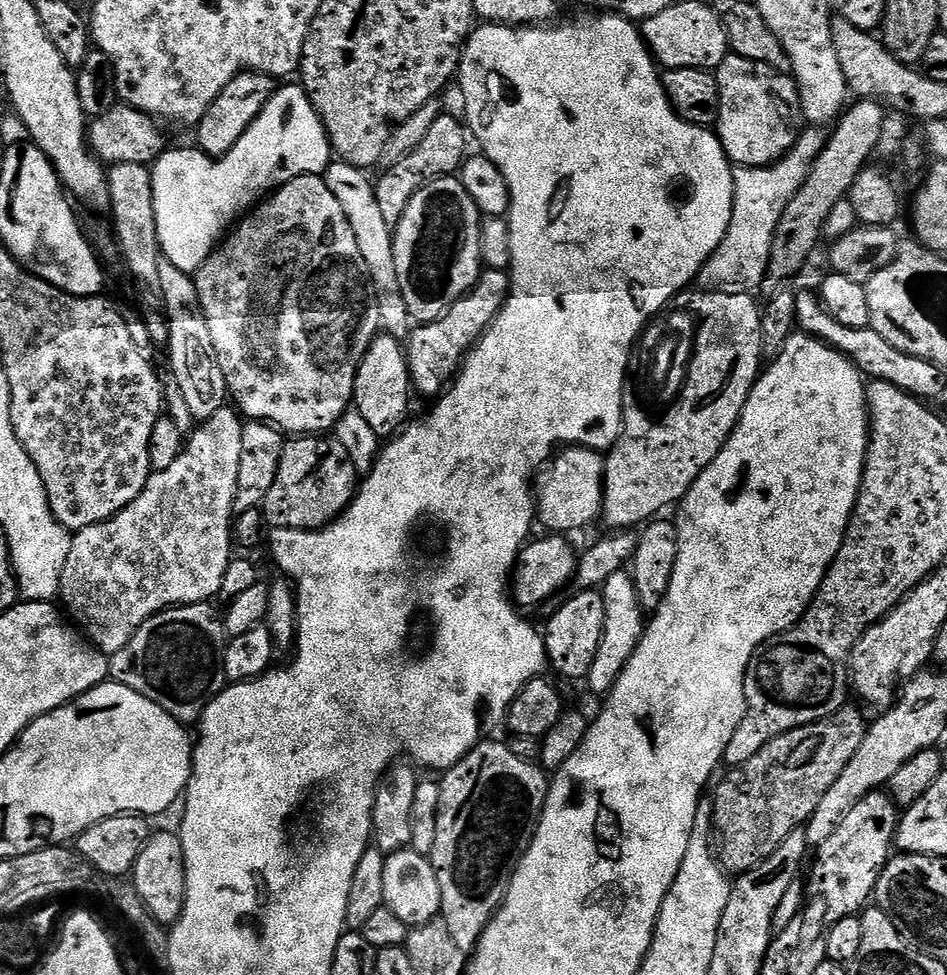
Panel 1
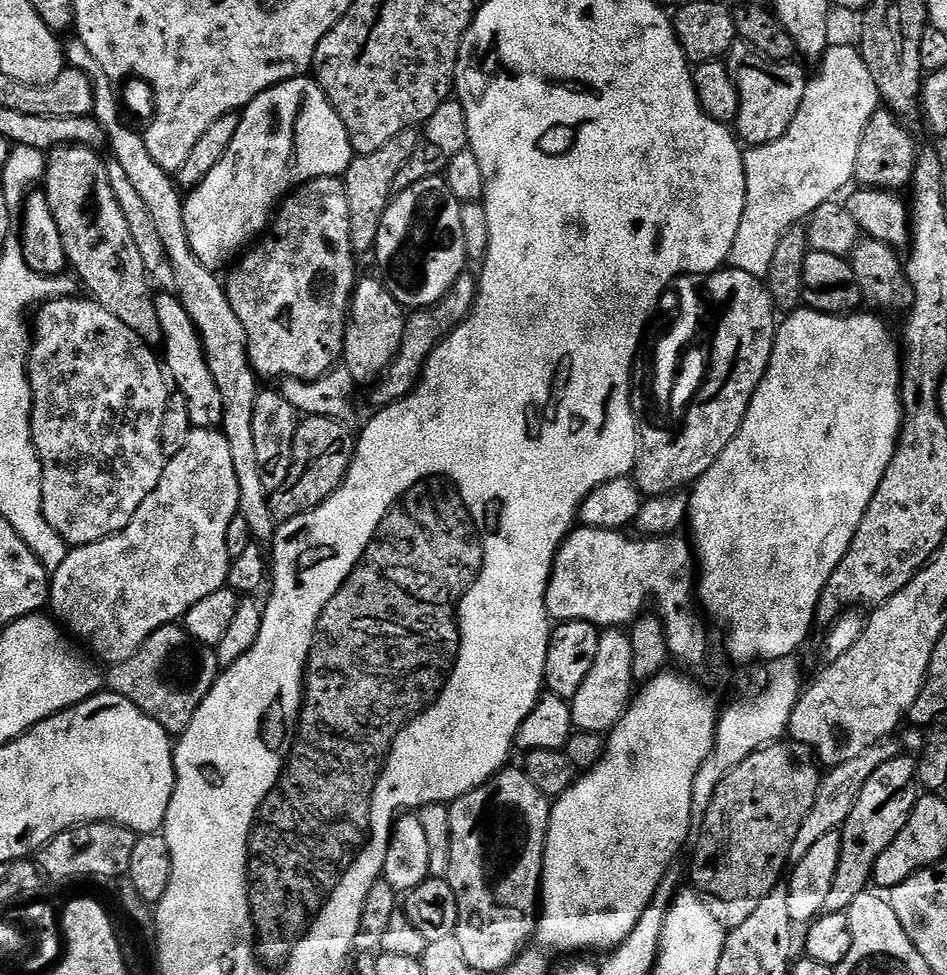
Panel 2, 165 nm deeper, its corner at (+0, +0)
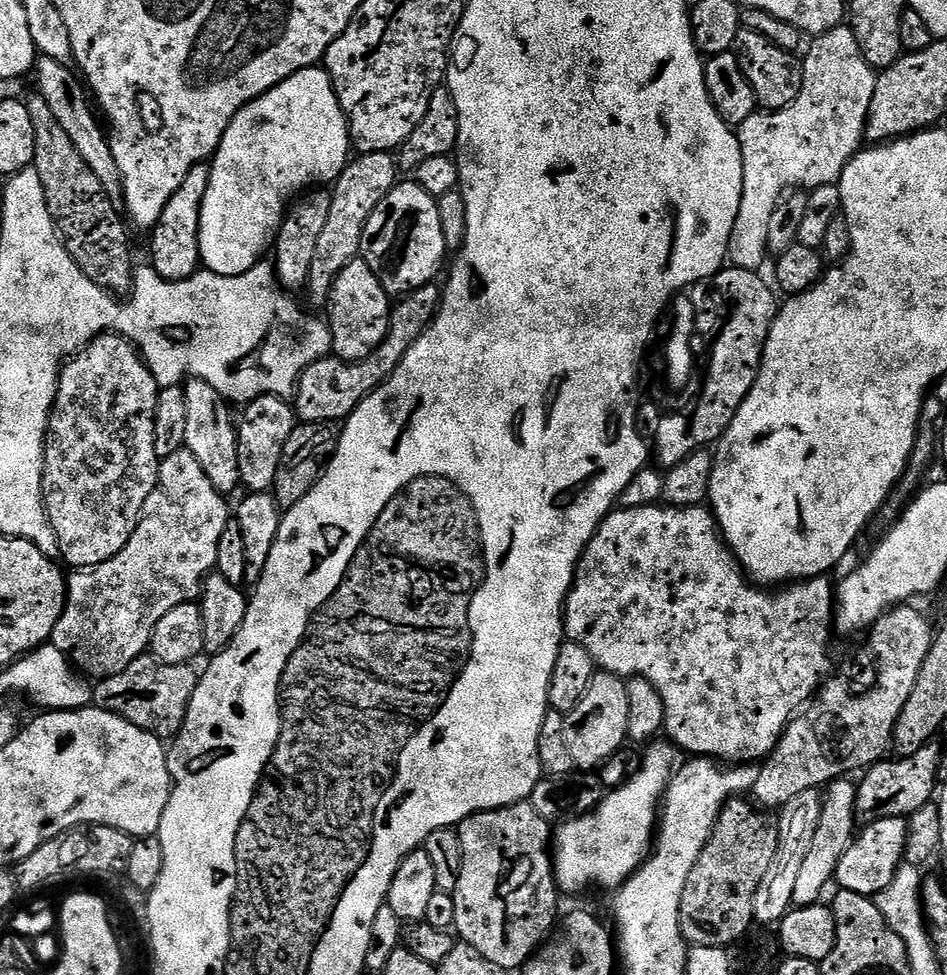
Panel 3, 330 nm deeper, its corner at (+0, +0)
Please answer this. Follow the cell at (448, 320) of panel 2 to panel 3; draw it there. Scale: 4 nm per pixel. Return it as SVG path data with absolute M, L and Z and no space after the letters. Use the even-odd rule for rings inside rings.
M433 282L421 288L415 288L413 292L399 297L398 303L392 310L392 321L388 327L388 336L382 342L382 346L378 346L378 350L374 350L374 354L370 354L365 360L359 360L357 364L351 364L345 360L327 358L316 361L308 366L301 374L296 386L294 411L297 417L305 424L331 425L333 422L336 422L332 420L337 420L337 422L347 420L350 413L352 413L377 386L391 378L392 372L398 366L400 359L408 353L410 346L414 346L414 342L418 342L418 338L423 336L424 331L432 325L433 318L435 318L436 313L440 311L441 295L441 285Z

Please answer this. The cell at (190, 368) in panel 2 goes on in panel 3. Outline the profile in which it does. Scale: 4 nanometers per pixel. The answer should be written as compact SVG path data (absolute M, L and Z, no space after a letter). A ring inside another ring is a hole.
M189 379L183 385L186 394L186 438L184 447L194 458L198 458L198 466L206 470L206 478L222 494L229 494L241 487L238 470L238 442L236 441L237 421L232 420L232 412L227 399L210 386L210 383L197 379Z

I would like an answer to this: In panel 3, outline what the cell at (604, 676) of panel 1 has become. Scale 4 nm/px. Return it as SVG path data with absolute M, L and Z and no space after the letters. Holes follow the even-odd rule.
M597 671L590 686L586 686L586 694L582 694L582 702L578 702L578 706L574 706L574 710L566 716L566 746L570 746L573 769L584 774L591 773L618 749L625 747L629 718L630 702L626 699L625 677L616 676L613 672Z

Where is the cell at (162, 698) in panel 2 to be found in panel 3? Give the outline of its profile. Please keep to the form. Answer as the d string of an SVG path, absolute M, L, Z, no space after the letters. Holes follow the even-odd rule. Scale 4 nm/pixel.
M151 654L139 656L130 662L130 666L126 666L126 670L103 677L93 687L92 704L134 722L134 726L165 742L171 741L180 733L190 698L194 698L198 679L198 672L194 669L192 664L167 664Z

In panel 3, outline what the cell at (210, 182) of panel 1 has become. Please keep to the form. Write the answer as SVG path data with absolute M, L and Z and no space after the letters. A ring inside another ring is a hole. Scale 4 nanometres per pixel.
M323 67L303 68L257 100L252 100L230 122L215 156L210 160L210 186L206 186L206 198L200 211L203 267L214 274L234 276L245 274L261 263L263 256L260 255L267 248L269 251L270 242L275 241L290 205L297 199L296 192L303 193L309 186L331 185L340 177L349 159L348 120L344 117L332 80Z

